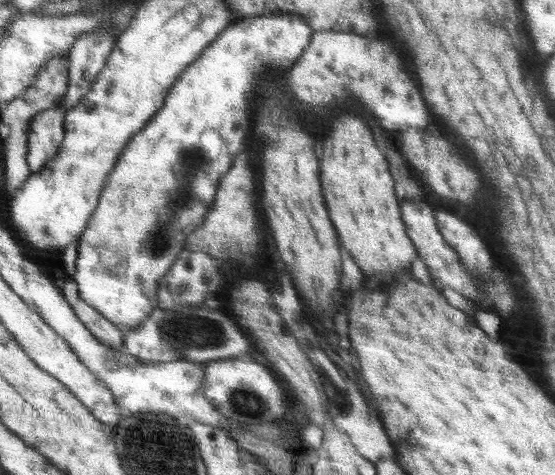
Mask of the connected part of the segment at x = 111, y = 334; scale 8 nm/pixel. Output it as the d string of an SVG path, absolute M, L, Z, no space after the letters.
M80 295L77 301L75 301L73 309L78 315L78 318L85 324L85 327L99 339L101 343L113 349L123 348L126 331L122 331L115 324L100 315L95 308L87 305L82 301Z

